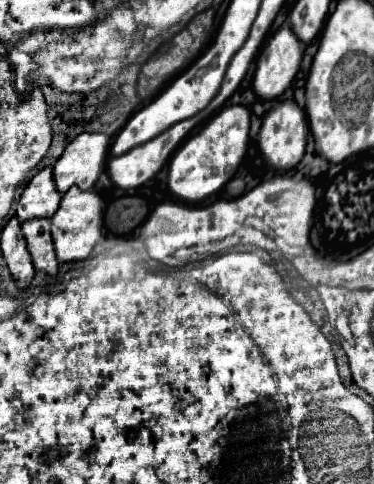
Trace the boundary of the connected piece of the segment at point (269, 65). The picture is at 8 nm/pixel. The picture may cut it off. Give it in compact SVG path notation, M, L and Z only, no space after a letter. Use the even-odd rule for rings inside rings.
M284 23L258 57L252 81L254 93L264 101L280 97L298 73L302 53L304 45L296 39L290 25Z

